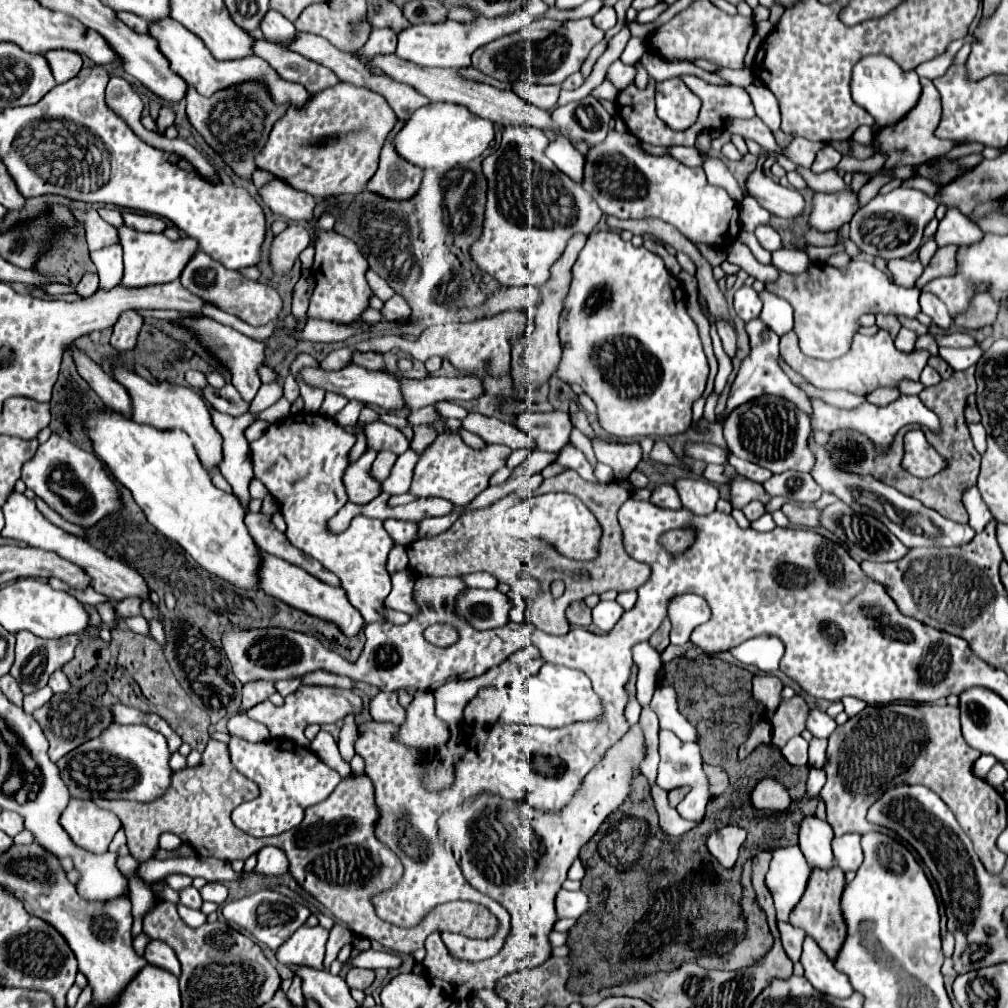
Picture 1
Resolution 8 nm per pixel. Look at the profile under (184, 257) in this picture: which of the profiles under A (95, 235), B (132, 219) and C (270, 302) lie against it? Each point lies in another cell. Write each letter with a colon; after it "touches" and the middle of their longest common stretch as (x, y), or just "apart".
A: touches (117, 233)
B: touches (141, 231)
C: touches (187, 263)

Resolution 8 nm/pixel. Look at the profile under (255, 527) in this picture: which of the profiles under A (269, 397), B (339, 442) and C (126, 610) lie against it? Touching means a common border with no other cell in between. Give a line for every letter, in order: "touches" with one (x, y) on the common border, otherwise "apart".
A: apart
B: touches (314, 558)
C: apart

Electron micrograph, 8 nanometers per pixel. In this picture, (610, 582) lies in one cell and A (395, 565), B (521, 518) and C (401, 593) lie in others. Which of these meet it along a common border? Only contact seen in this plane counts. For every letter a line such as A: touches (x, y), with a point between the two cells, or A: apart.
A: touches (407, 557)
B: touches (547, 541)
C: touches (412, 572)

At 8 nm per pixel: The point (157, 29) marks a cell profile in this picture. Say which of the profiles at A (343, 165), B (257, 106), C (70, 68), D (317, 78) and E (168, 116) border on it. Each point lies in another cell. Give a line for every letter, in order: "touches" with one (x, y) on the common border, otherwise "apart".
A: touches (302, 105)
B: touches (239, 84)
C: apart
D: touches (279, 74)
E: apart

